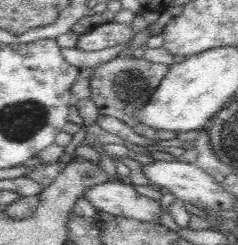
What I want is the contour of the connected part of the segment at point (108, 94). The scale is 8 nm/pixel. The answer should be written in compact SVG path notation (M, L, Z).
M117 56L113 60L97 66L90 79L91 100L95 102L99 116L113 116L126 122L145 139L153 141L169 141L175 139L177 132L158 130L141 124L137 120L135 113L149 103L150 98L159 88L161 81L165 80L168 73L168 67L165 65L153 64L145 59L135 59L134 57Z

